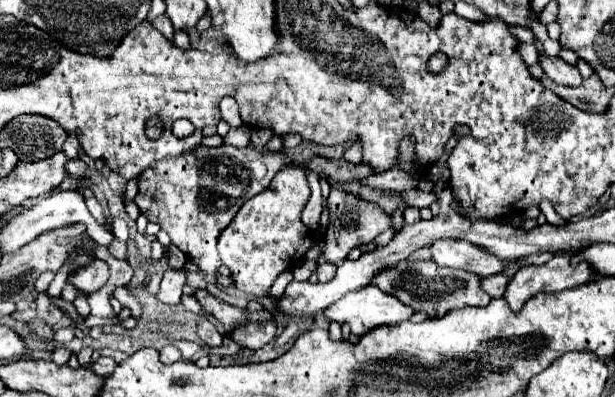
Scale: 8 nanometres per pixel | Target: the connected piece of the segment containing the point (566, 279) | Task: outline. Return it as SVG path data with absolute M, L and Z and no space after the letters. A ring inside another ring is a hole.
M559 253L543 265L527 265L519 269L505 289L505 301L509 303L511 311L521 311L523 303L541 291L557 293L581 287L589 281L593 281L593 273L585 263L573 269L569 265L569 255Z

